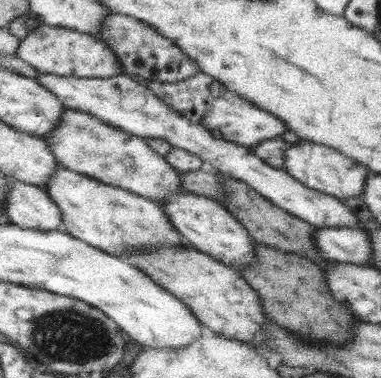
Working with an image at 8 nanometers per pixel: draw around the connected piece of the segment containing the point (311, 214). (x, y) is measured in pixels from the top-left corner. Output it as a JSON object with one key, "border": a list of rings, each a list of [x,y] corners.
{"border":[[[123,72],[109,78],[81,78],[78,76],[63,76],[58,74],[41,73],[38,81],[46,86],[53,94],[63,101],[69,108],[83,111],[103,119],[112,127],[140,137],[160,138],[170,142],[172,146],[187,150],[187,152],[203,159],[207,167],[231,175],[242,180],[258,191],[265,198],[275,203],[275,206],[294,214],[320,228],[345,228],[359,227],[359,218],[347,207],[344,200],[335,195],[311,189],[291,176],[284,168],[269,166],[259,158],[249,146],[241,146],[229,142],[224,138],[215,138],[208,128],[202,124],[191,122],[180,112],[173,110],[163,99],[159,98],[152,90],[139,82],[135,82]]]}

